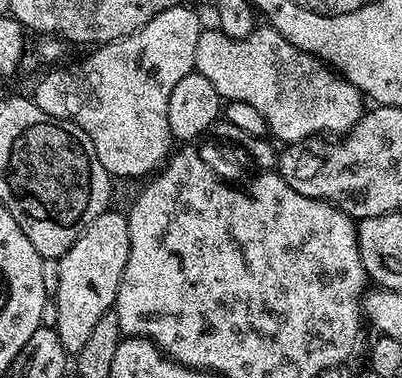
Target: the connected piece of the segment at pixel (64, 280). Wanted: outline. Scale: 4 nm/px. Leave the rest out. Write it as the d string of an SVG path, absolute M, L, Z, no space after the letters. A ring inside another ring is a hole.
M107 209L100 217L96 217L96 221L88 224L82 230L82 236L70 246L68 253L64 253L56 263L56 267L58 267L58 288L55 291L53 288L52 291L52 315L54 311L52 326L60 337L60 345L64 345L67 356L70 357L78 355L80 349L84 349L96 321L100 321L100 317L104 317L104 313L108 313L113 308L116 293L120 289L120 277L128 265L130 220L123 212L121 215L120 212L114 210Z

